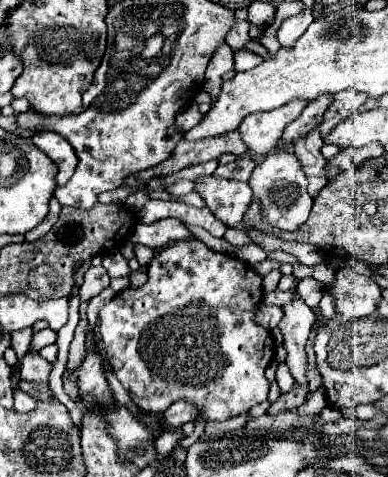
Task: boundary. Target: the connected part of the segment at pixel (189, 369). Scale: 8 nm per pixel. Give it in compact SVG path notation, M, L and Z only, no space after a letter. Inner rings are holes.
M188 239L188 241L176 241L172 243L170 247L164 247L162 251L158 251L154 255L154 259L150 261L150 267L148 267L148 283L144 283L142 287L138 289L124 289L120 291L108 305L104 305L99 311L98 321L98 333L102 335L102 345L104 345L104 353L106 353L106 359L108 363L112 365L112 371L114 375L118 377L118 381L132 393L132 401L142 407L144 411L148 413L154 413L154 415L160 415L164 409L168 409L174 401L188 401L192 403L194 407L198 407L198 417L196 421L204 421L204 423L210 423L210 421L226 421L230 417L236 417L236 415L242 415L246 413L250 407L262 403L268 399L268 387L270 383L266 381L264 377L264 369L272 363L274 359L274 353L272 353L272 333L258 325L254 321L254 313L258 309L258 303L262 303L262 297L264 297L264 287L262 287L262 275L256 273L250 265L246 265L244 261L240 261L238 257L232 257L228 253L220 253L220 251L214 251L210 249L206 243L202 243L200 239Z

